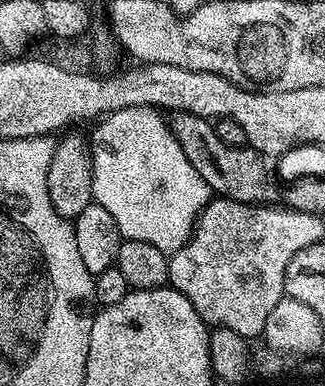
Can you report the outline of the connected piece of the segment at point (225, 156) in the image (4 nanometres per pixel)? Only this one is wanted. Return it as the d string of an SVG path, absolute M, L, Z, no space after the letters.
M173 112L169 125L170 130L174 132L176 141L180 141L180 149L184 149L184 157L188 157L188 161L192 161L192 169L196 169L196 173L200 173L200 177L204 177L204 181L210 186L210 190L215 196L240 201L241 203L257 203L259 205L273 200L270 198L274 195L274 187L270 184L269 173L266 172L267 160L259 151L254 150L249 145L233 147L224 141L220 141L220 137L214 131L214 123L209 119L196 117L192 113Z

